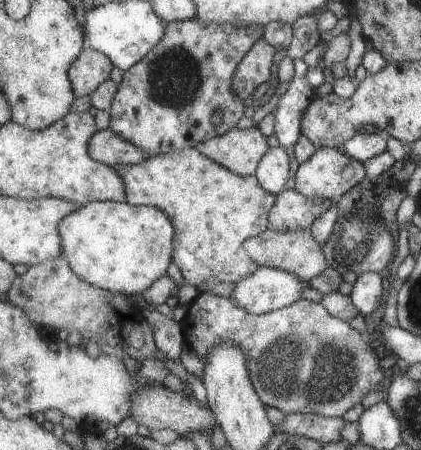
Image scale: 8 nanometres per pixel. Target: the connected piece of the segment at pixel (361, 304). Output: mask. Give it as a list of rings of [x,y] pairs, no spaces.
[[[378,272],[360,274],[349,296],[359,313],[370,315],[382,303],[382,277]]]

